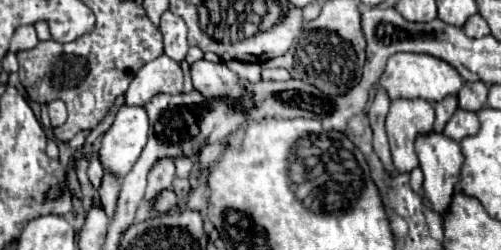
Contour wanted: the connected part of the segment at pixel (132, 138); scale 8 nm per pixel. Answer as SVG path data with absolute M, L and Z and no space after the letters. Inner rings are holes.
M121 106L101 142L99 160L103 170L115 178L123 178L141 156L141 150L147 144L147 130L149 122L143 108Z

